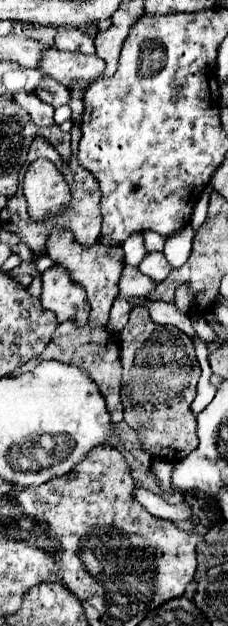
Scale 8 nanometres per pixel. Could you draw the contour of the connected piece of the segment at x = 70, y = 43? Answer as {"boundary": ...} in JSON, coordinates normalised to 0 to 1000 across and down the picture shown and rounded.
{"boundary":[[[254,46],[246,78],[263,81],[342,81],[368,88],[412,88],[412,65],[351,46]]]}

